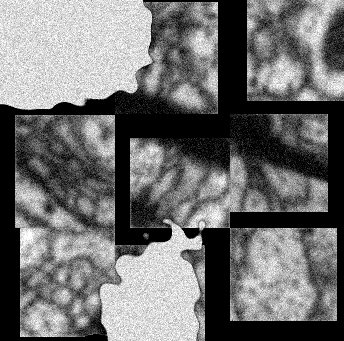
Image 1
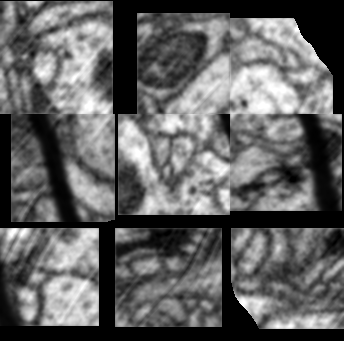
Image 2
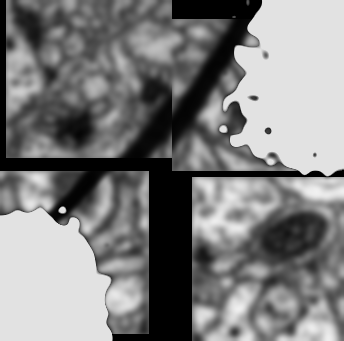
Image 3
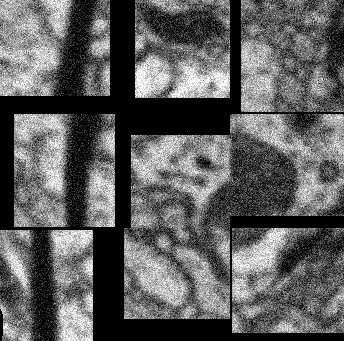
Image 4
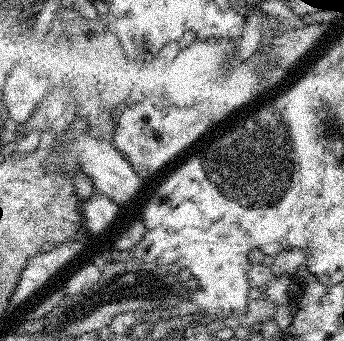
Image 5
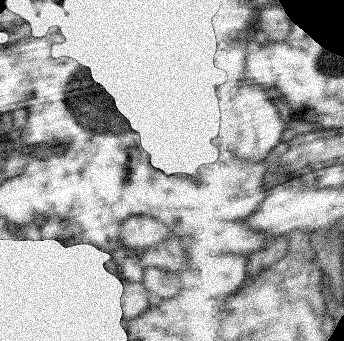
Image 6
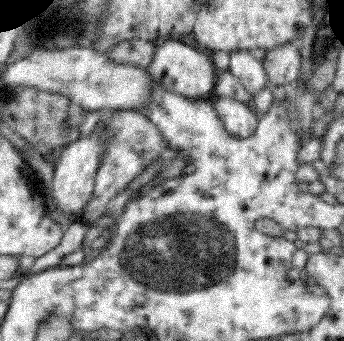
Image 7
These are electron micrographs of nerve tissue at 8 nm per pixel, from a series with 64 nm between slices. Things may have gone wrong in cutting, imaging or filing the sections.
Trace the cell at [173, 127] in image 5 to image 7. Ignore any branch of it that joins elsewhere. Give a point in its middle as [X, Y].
[132, 146]

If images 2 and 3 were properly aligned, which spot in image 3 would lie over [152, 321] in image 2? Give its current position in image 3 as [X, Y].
[48, 41]

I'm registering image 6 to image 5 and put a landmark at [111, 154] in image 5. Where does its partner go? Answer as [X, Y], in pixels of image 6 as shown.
[253, 227]

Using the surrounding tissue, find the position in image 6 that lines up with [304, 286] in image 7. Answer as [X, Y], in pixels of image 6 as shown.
[3, 102]

